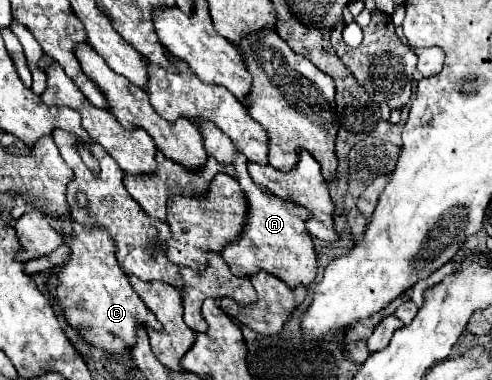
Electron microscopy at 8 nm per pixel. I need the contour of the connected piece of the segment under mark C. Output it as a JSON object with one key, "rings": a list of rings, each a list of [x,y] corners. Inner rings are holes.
{"rings":[[[71,216],[69,224],[73,234],[61,234],[63,246],[69,248],[69,258],[55,266],[57,274],[51,278],[51,286],[57,290],[67,322],[77,328],[87,342],[105,348],[113,358],[125,358],[137,340],[137,324],[149,324],[155,330],[161,330],[161,324],[131,288],[125,272],[117,264],[113,240],[105,228],[79,224]]]}

